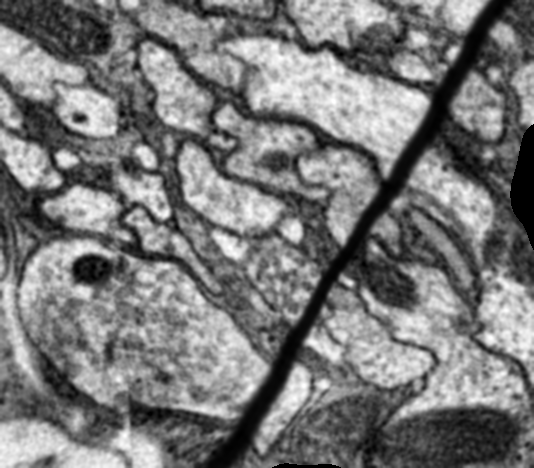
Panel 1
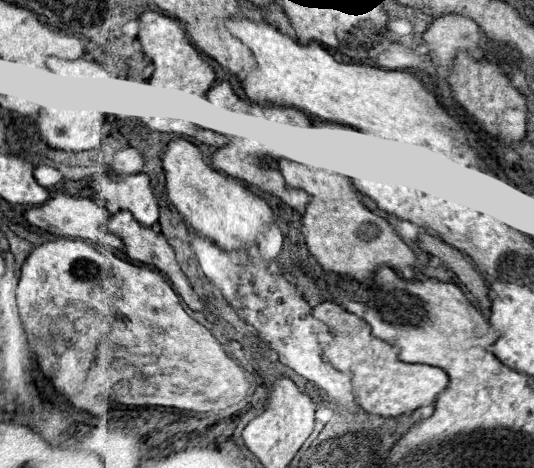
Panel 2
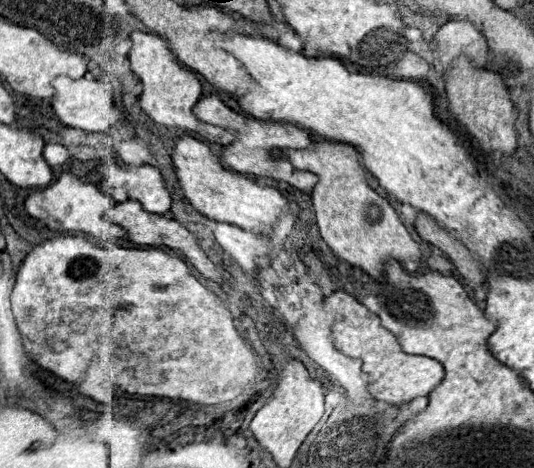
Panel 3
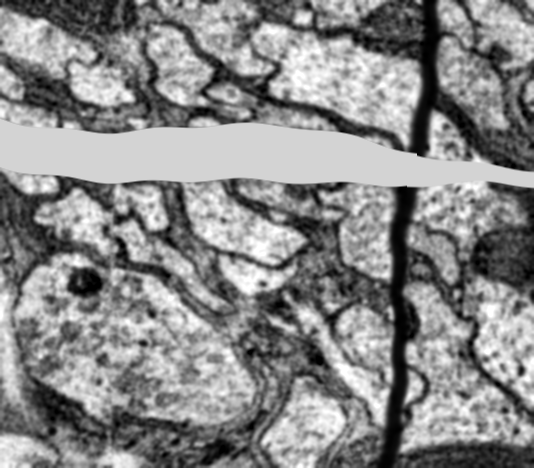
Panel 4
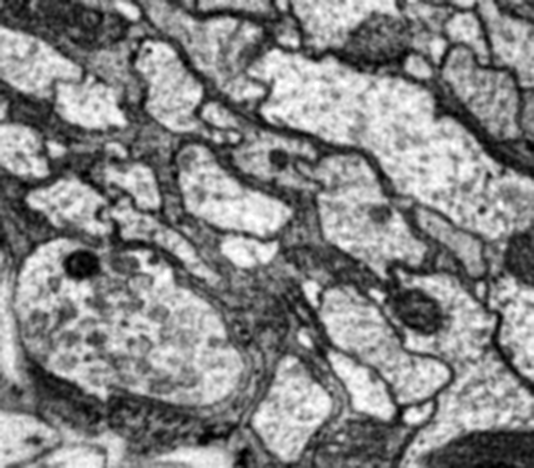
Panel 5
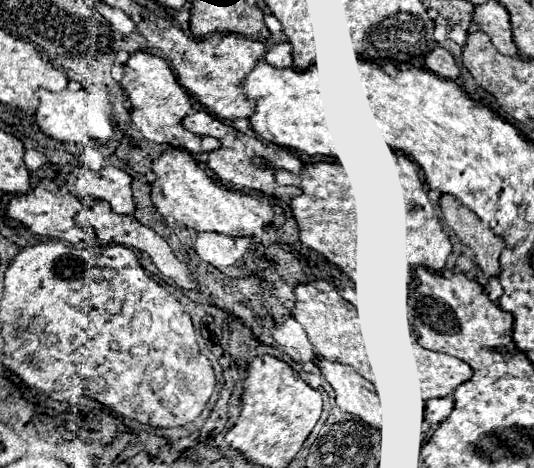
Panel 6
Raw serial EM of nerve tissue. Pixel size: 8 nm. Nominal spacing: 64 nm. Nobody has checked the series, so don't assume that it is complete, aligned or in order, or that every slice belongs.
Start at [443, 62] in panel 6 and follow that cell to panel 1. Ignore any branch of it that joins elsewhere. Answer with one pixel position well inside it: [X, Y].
[410, 68]

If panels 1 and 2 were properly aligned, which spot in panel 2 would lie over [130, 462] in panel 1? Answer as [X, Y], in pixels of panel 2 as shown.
[104, 460]

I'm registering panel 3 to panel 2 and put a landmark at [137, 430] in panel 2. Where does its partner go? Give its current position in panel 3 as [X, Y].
[142, 420]

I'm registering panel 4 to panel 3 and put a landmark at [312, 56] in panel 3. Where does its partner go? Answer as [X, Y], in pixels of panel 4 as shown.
[323, 29]

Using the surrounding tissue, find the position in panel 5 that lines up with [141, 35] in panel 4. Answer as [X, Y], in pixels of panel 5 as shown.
[128, 49]

